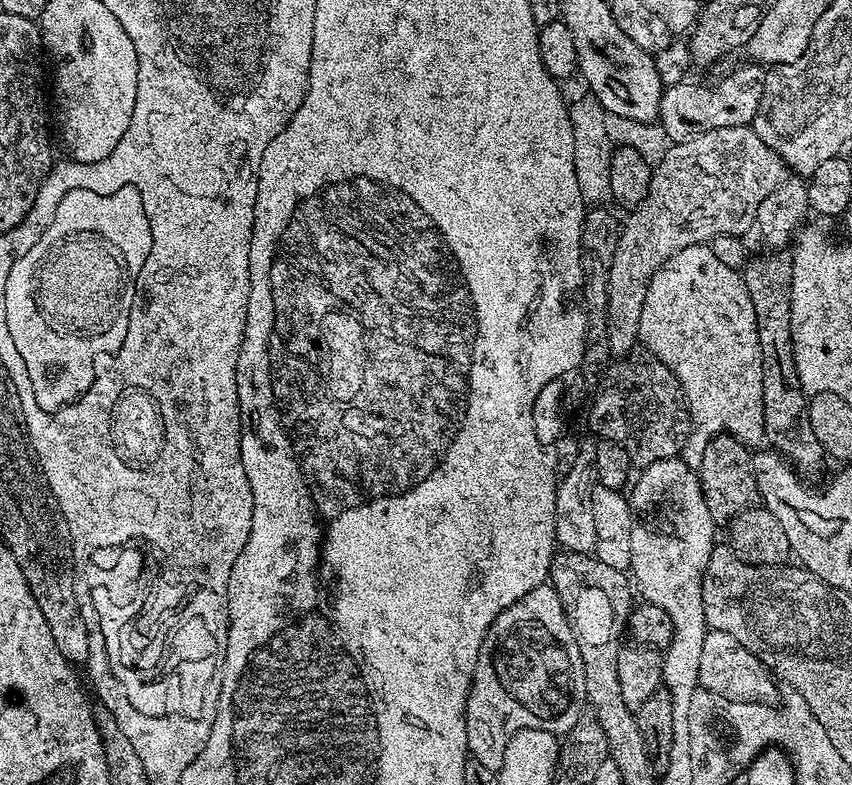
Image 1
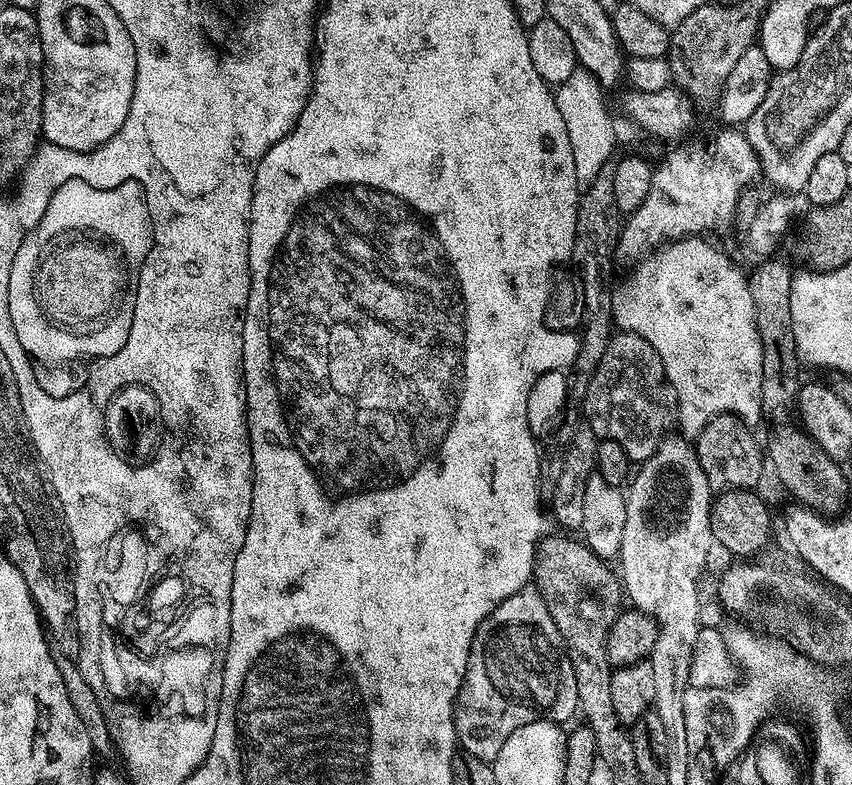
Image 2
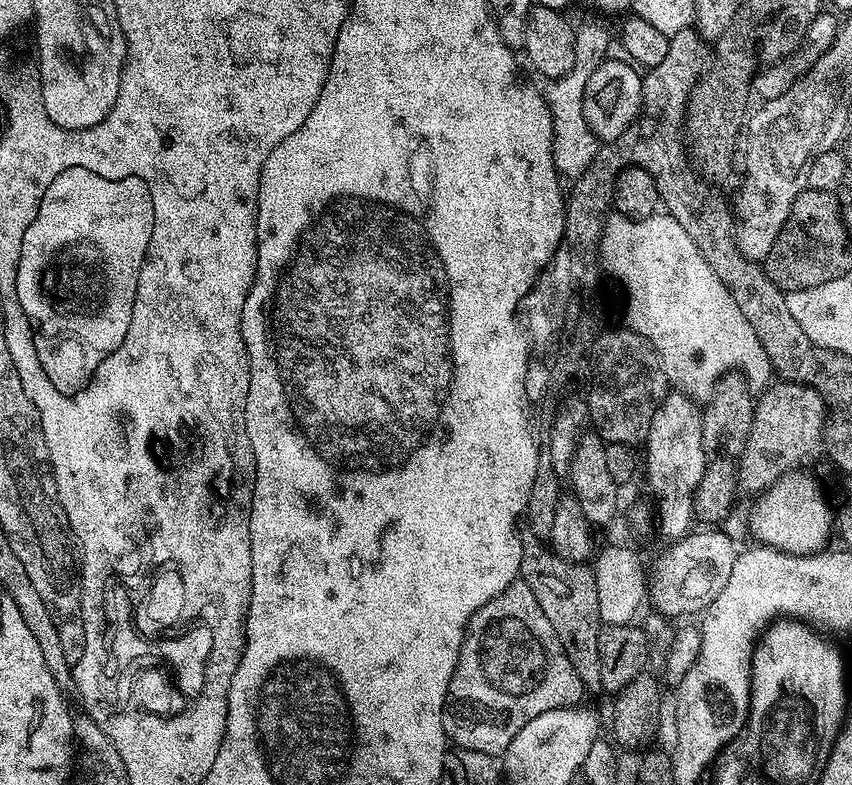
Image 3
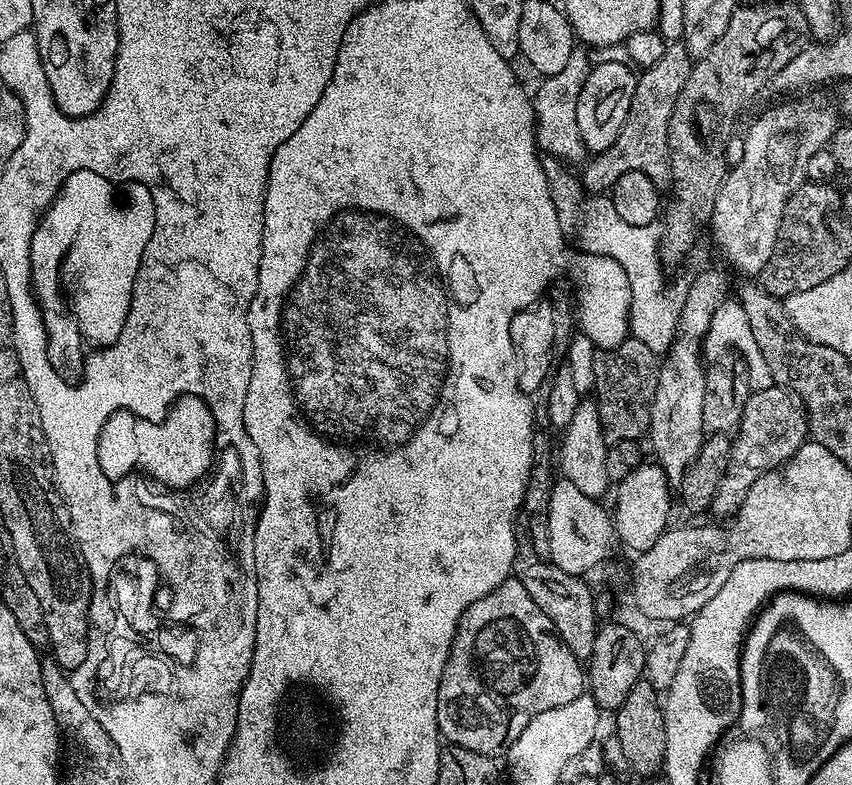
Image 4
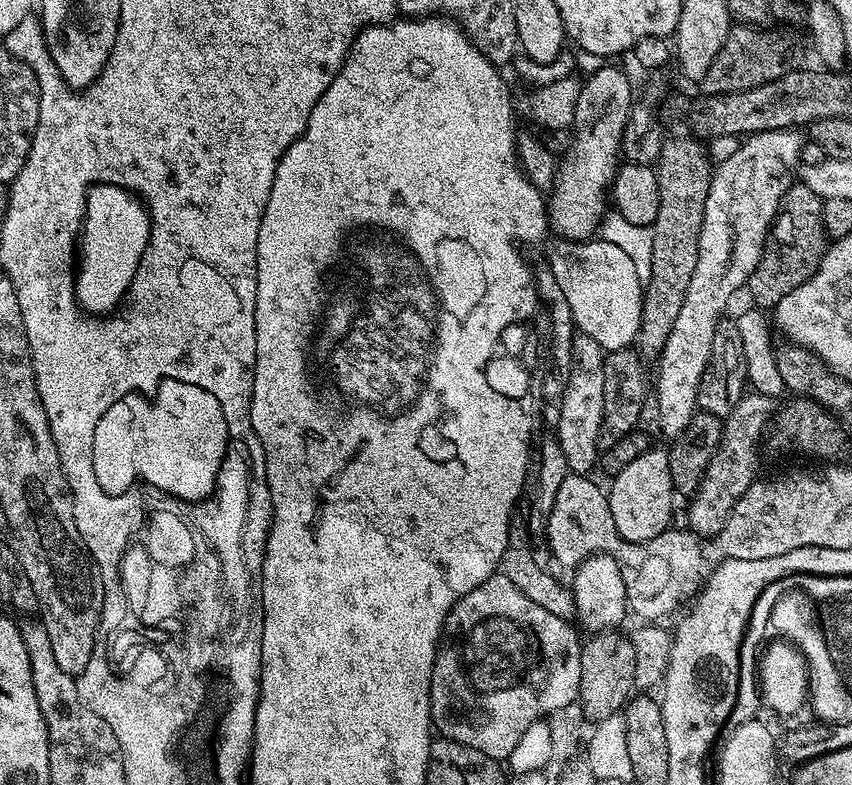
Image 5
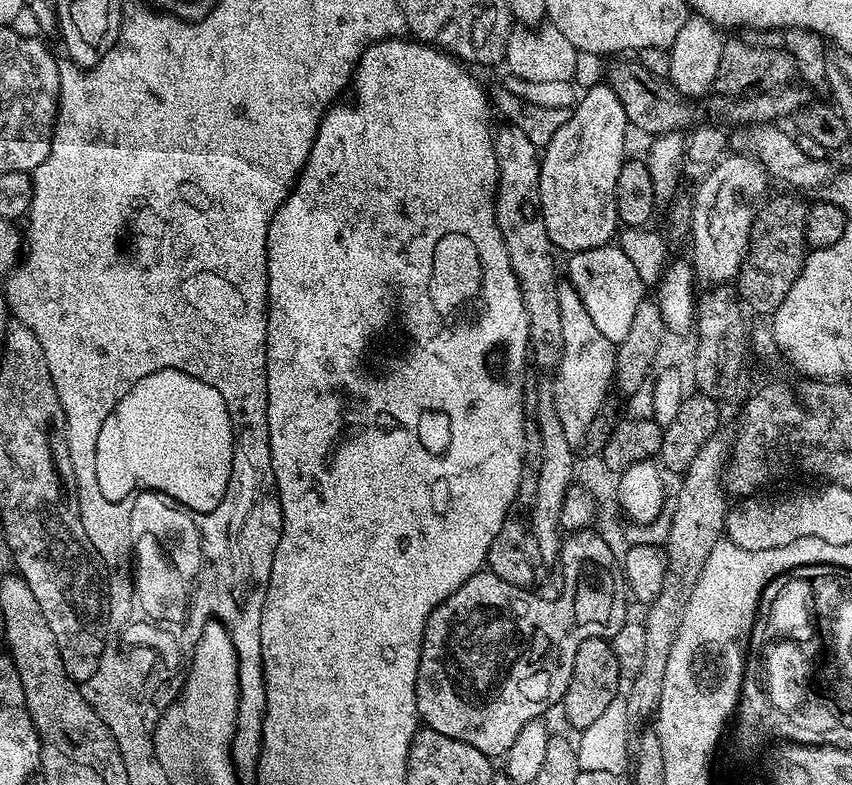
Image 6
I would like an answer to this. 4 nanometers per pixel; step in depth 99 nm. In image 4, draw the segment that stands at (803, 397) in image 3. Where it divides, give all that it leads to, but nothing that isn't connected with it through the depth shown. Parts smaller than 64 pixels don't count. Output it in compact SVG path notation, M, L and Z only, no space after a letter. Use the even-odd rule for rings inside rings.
M773 384L767 387L749 393L739 426L730 442L727 467L712 499L712 514L727 515L726 517L734 515L744 502L750 486L767 471L787 463L809 439L808 418L804 405L784 388Z

